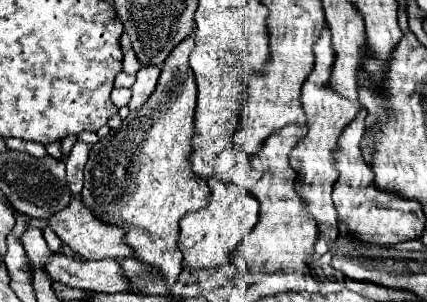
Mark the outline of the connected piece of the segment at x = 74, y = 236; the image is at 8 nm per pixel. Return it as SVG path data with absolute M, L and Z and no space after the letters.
M73 197L69 201L69 207L65 211L57 211L57 215L51 215L47 219L47 225L59 235L59 239L69 245L75 253L79 253L85 259L107 259L107 257L131 257L133 253L129 247L121 241L123 239L123 229L115 225L107 225L93 217L93 213L81 203L79 197Z

